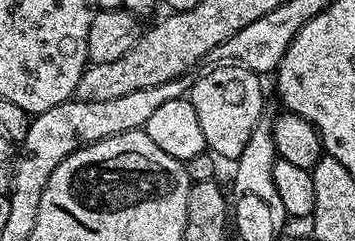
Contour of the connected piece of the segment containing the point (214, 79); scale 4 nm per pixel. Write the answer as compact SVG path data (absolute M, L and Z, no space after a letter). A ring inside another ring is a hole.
M223 63L211 67L204 77L199 77L189 89L189 100L197 111L197 119L201 122L201 132L205 134L205 143L216 158L234 159L245 151L245 143L249 143L249 135L253 135L253 127L257 127L259 118L264 116L263 85L260 74L234 63Z

